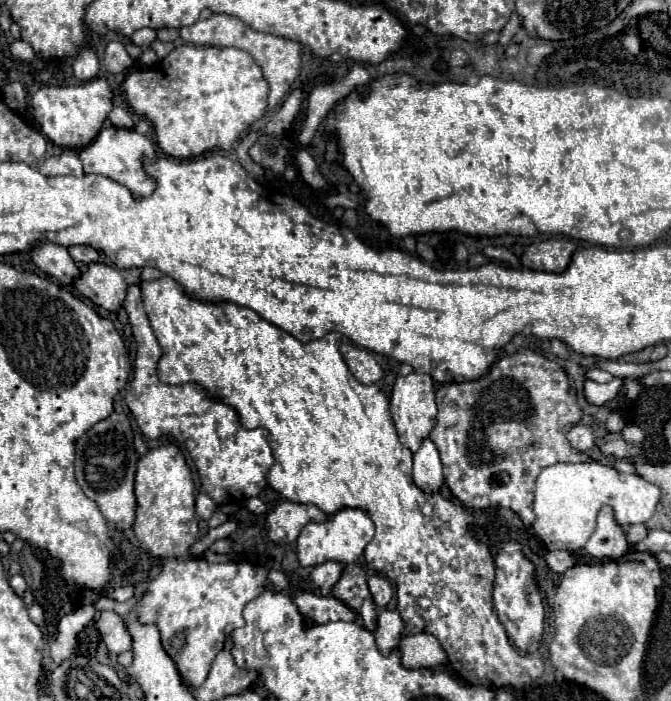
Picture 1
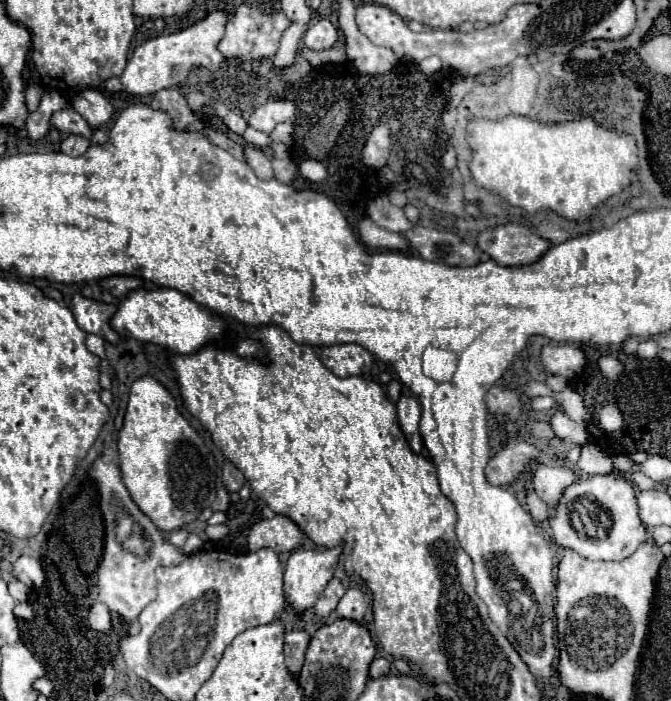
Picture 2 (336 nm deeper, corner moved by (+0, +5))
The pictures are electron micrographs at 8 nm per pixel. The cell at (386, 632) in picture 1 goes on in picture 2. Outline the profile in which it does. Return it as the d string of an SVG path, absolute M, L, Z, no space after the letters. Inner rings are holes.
M376 657L372 663L370 663L370 675L372 677L380 677L380 675L386 675L390 671L390 661L386 657Z

